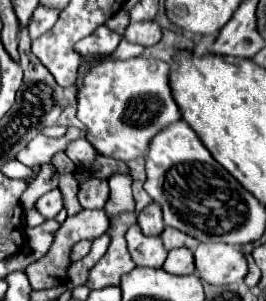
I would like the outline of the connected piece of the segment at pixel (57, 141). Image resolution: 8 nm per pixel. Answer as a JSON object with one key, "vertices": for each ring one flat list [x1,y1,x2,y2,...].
{"vertices":[[69,128,67,134,61,138,47,138,43,134,39,134,17,154,17,160,23,162,25,166,51,162,53,154,59,150,65,150,67,144,73,142,75,138,81,138,81,130,77,130,77,128]]}

